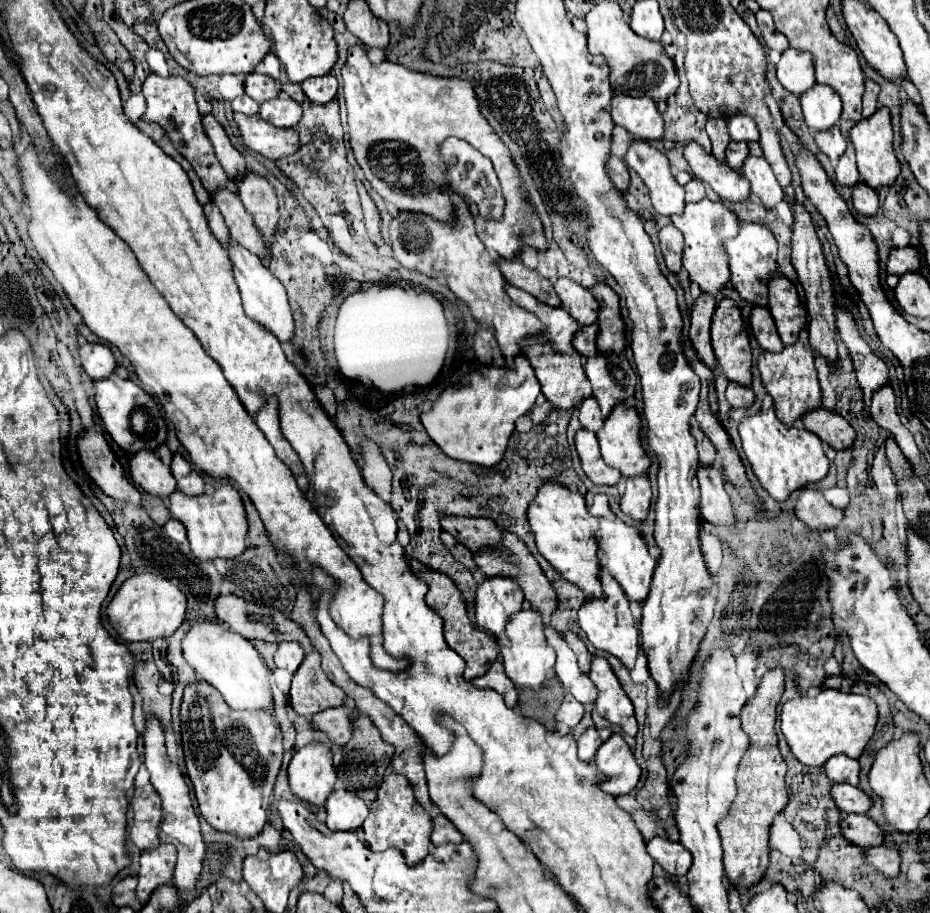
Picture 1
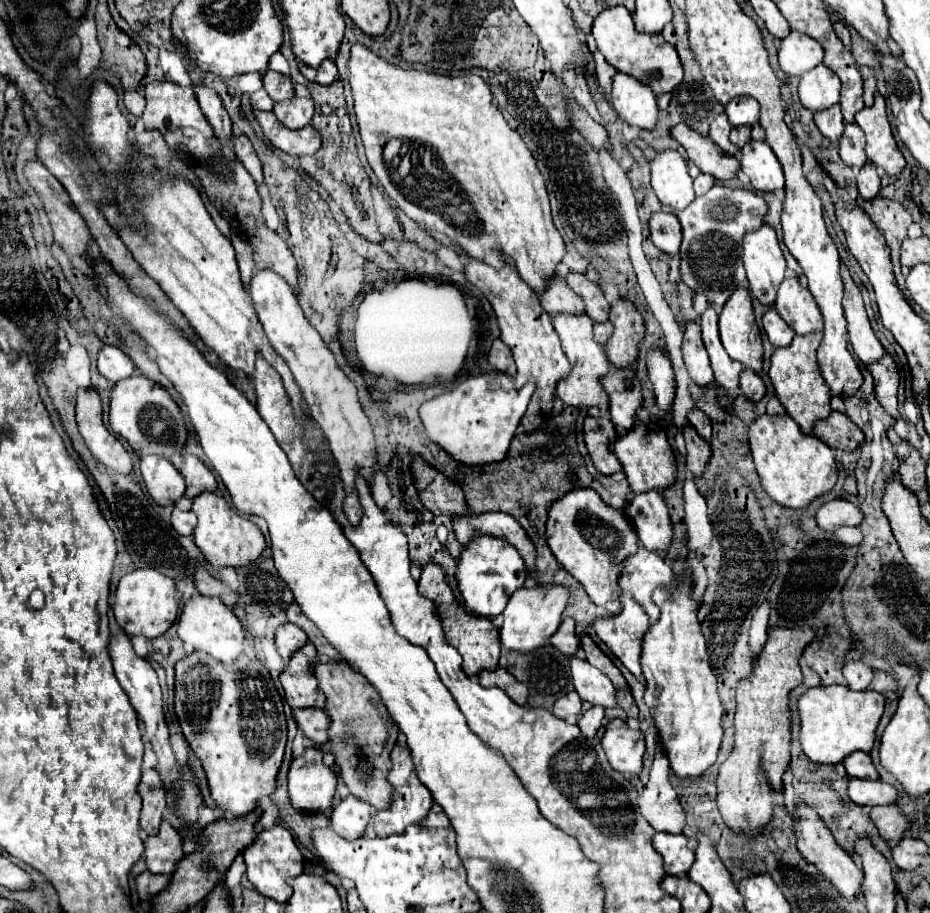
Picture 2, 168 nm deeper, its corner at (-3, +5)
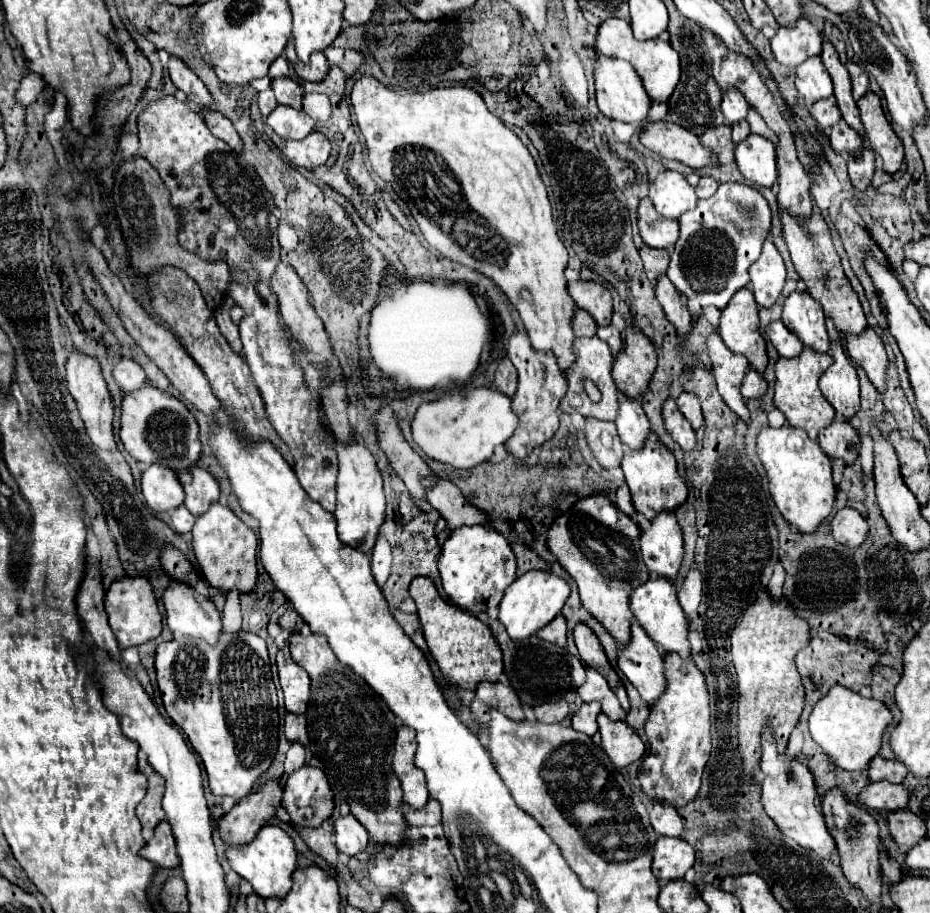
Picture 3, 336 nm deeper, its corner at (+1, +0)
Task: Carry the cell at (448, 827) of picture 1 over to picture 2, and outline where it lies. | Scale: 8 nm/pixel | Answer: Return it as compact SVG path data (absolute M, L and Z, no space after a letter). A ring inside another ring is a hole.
M435 803L433 807L431 807L431 811L429 811L429 815L425 817L425 823L423 823L425 827L449 827L449 819L447 819L447 815L443 813L443 809Z

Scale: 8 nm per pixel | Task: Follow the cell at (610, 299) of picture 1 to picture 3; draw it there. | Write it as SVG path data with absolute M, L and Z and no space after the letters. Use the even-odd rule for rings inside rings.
M637 326L621 332L623 346L613 362L613 380L625 396L641 396L657 368L657 354L651 340Z

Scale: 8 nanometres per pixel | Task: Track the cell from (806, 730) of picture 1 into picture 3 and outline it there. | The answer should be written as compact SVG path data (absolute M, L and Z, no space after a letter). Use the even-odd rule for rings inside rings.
M835 686L813 706L809 714L809 732L837 768L865 770L869 760L879 752L883 732L891 720L893 716L881 700L863 698L847 688Z

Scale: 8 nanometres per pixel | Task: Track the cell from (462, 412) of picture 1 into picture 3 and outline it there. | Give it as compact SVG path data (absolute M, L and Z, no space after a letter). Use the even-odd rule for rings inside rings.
M465 388L459 392L451 392L441 396L435 402L427 402L421 404L413 422L411 422L411 430L413 430L413 440L417 442L417 446L429 456L435 458L443 464L449 464L453 468L473 468L477 464L487 462L493 456L495 446L505 444L509 440L509 436L513 434L517 426L517 416L511 410L511 398L505 396L503 392L495 390L495 388Z

